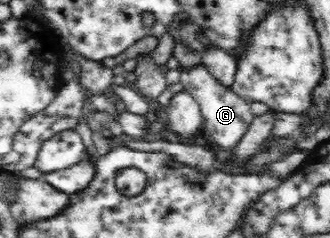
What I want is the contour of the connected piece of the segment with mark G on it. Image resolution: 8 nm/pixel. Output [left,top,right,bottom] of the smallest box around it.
[180,63,254,153]

